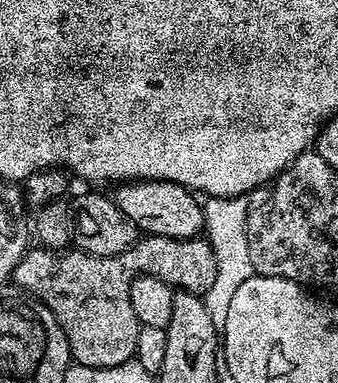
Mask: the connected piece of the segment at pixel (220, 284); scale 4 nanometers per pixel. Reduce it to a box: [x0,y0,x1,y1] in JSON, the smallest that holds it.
[201,197,254,332]

